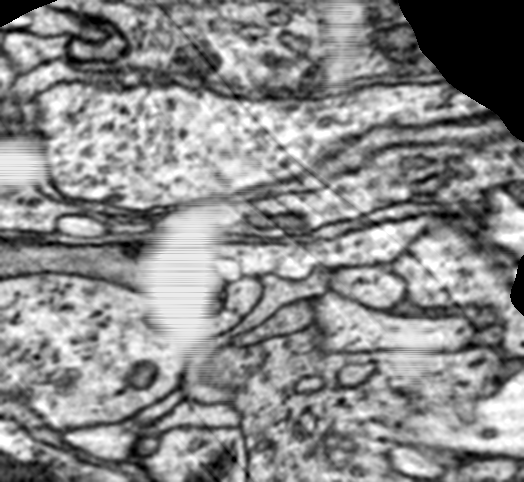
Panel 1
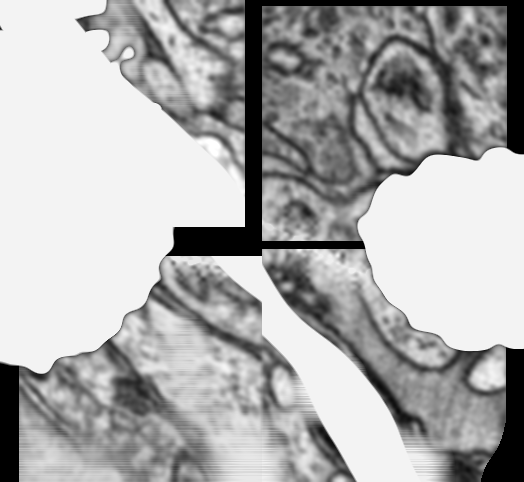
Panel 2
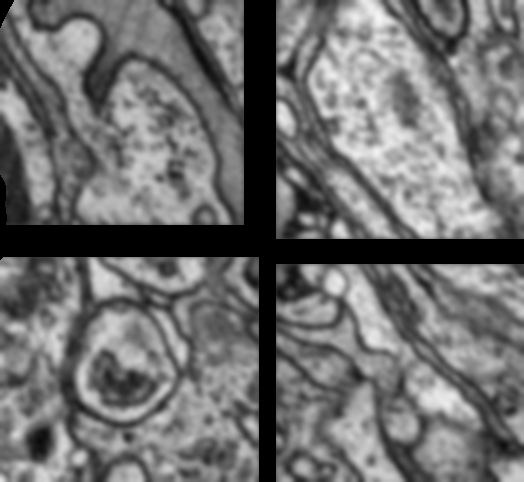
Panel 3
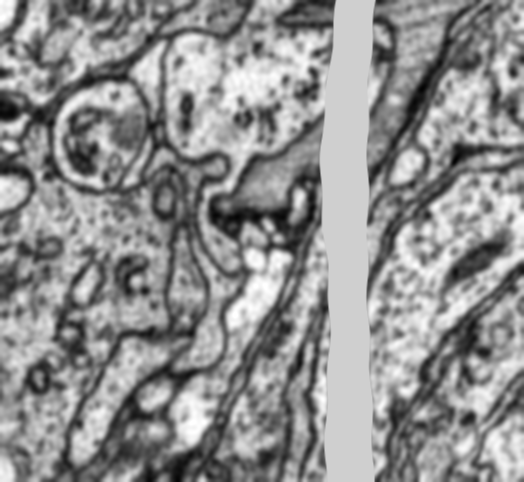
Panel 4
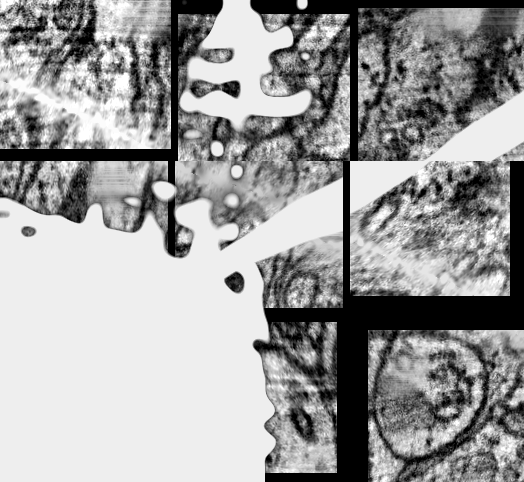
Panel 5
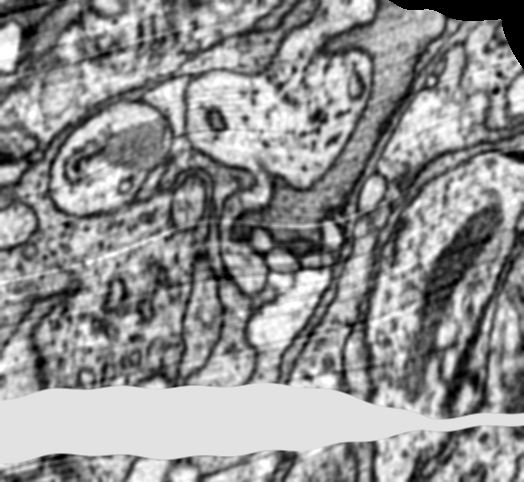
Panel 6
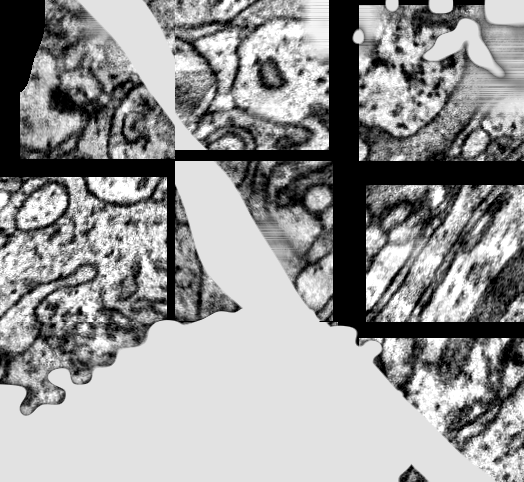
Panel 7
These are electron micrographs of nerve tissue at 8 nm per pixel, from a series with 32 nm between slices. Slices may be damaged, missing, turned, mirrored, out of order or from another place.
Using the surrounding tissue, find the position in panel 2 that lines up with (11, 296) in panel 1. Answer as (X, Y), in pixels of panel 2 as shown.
(426, 349)

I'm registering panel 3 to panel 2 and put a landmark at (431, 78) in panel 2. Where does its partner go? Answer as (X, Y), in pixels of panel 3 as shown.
(87, 382)

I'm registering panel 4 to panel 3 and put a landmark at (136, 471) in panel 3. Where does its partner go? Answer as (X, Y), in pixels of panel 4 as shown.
(17, 197)

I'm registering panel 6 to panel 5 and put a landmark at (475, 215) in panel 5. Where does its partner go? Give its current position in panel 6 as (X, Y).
(31, 289)

